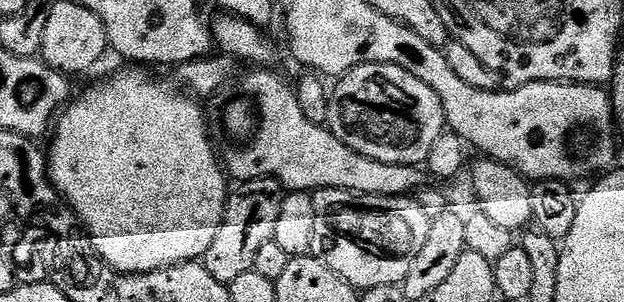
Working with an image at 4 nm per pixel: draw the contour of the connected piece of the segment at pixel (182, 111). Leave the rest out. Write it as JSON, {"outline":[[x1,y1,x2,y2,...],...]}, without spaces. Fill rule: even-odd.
{"outline":[[129,66,126,72,117,72,110,80,105,80,98,86,97,92,101,97,97,100,97,120,87,120,87,108,83,104,70,102,65,105,63,111,55,121,52,129,53,145,47,148,47,163,49,166,49,178,53,181,61,197,66,204,73,209,78,221,83,225,84,231,93,242,93,248,98,256,108,267,114,268,116,272,127,272,129,275,143,274,170,268,176,264,188,264,200,261,211,250,211,241,215,238,215,230,219,230,221,219,225,213,225,202,227,199,227,187,225,188,226,173,223,165,211,143,210,133,207,131,207,116,196,104,196,99,182,94,176,87,168,88,157,80,148,76,148,71,137,66]]}

